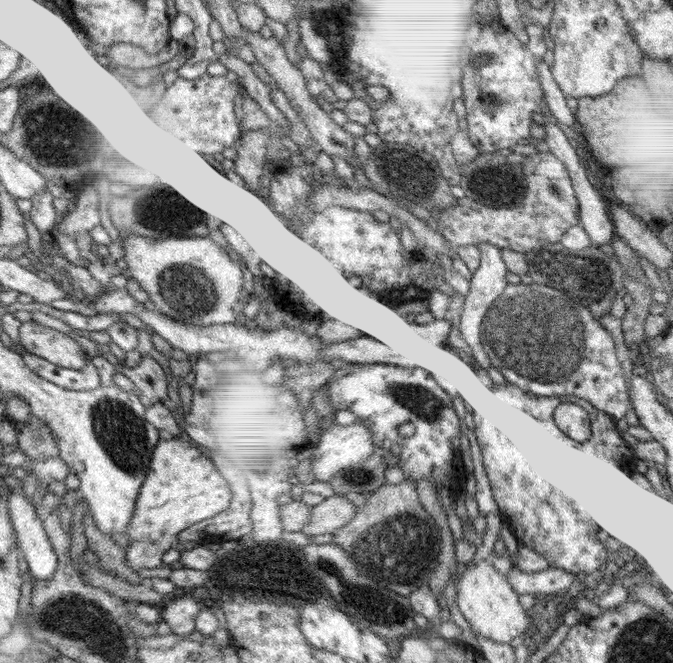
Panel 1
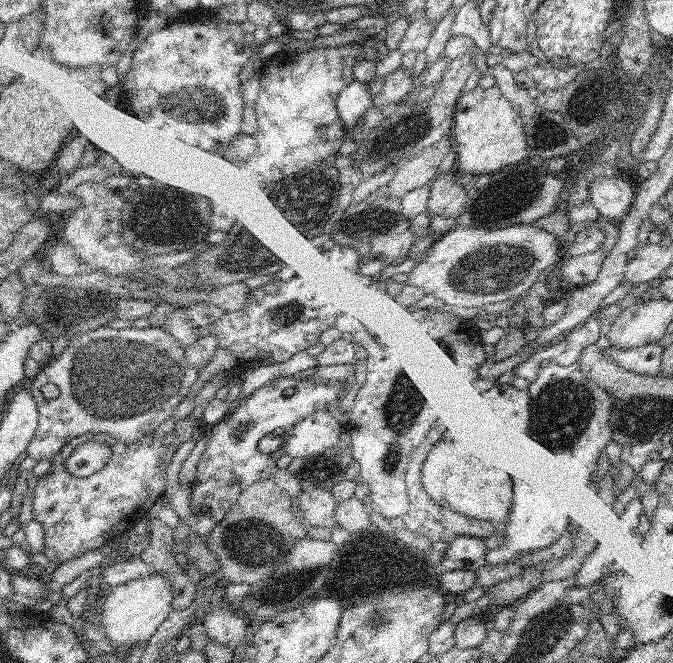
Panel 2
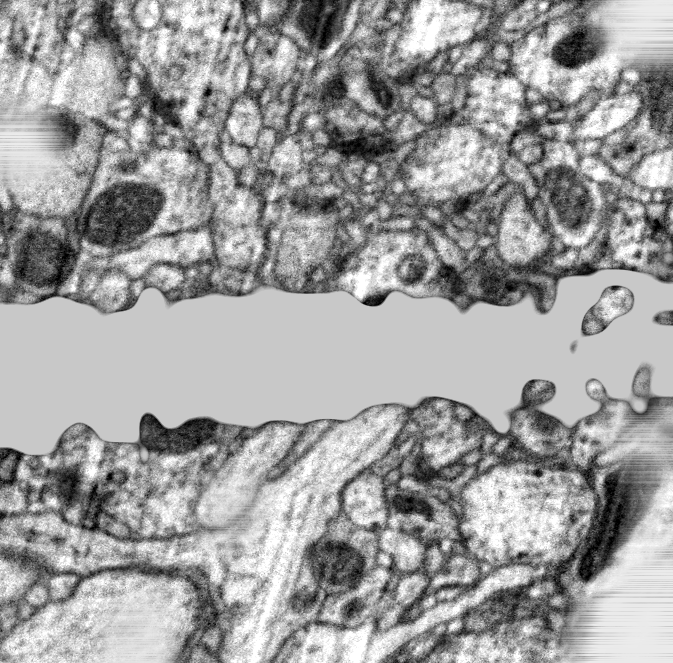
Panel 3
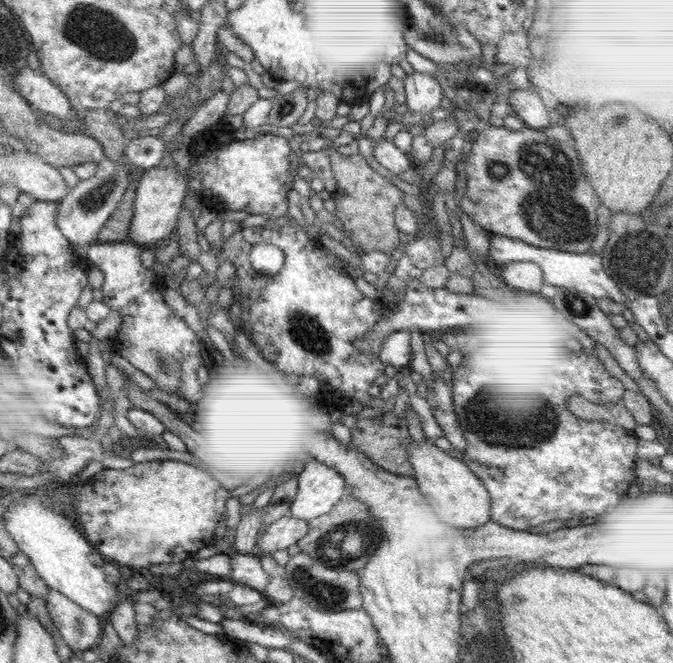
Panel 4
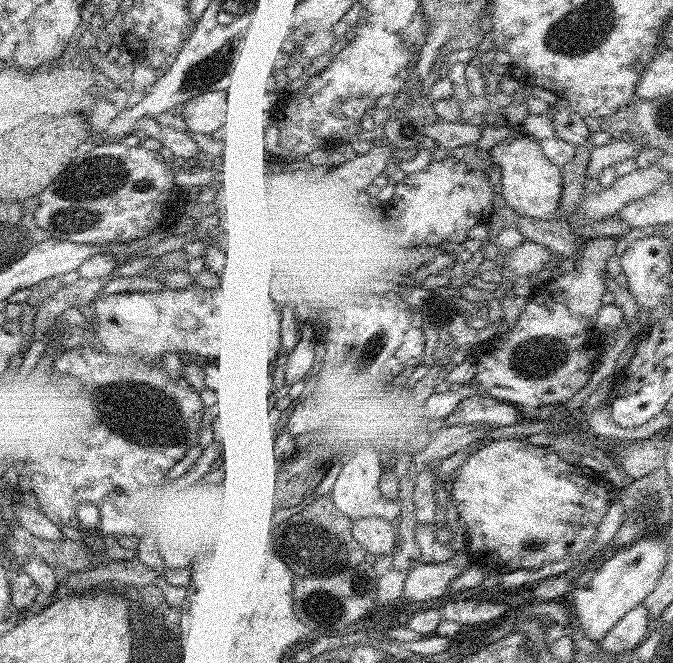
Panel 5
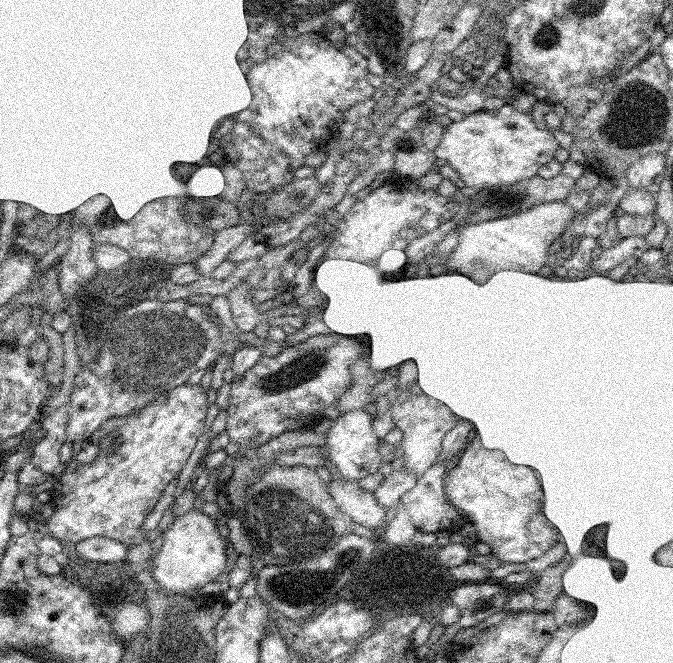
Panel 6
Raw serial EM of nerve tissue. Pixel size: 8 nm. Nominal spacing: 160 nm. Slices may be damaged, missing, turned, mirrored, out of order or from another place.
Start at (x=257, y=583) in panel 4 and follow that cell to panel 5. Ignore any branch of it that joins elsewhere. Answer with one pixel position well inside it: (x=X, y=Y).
(x=424, y=583)

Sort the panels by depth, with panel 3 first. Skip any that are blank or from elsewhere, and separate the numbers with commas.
3, 4, 5, 6, 1, 2

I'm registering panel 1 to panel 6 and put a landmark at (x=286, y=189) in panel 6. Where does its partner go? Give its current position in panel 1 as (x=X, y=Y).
(x=405, y=162)

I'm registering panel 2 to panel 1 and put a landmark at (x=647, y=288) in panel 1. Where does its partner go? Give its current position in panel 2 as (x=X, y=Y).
(x=2, y=326)

